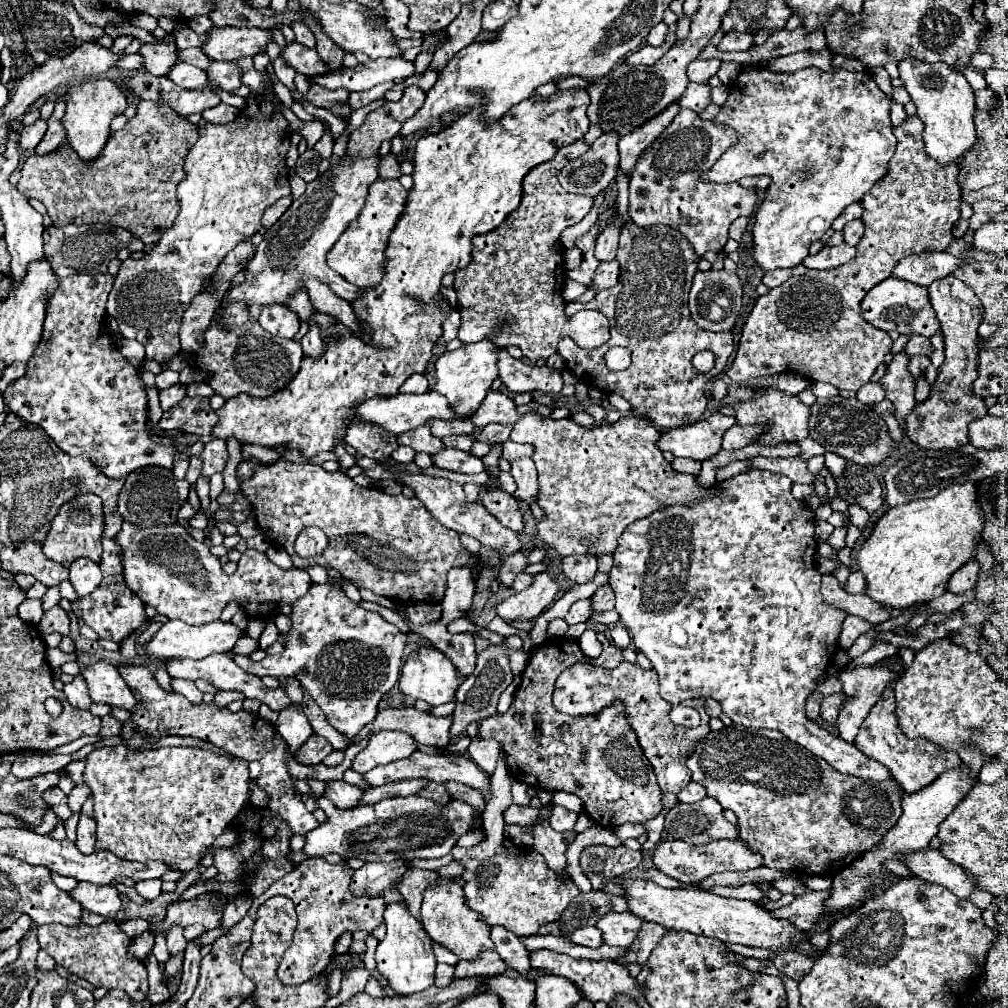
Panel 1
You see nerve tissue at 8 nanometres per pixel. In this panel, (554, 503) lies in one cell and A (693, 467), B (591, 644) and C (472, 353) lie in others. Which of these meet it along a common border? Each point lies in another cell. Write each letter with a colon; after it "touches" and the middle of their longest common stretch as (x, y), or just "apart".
A: touches (681, 472)
B: apart
C: touches (480, 403)

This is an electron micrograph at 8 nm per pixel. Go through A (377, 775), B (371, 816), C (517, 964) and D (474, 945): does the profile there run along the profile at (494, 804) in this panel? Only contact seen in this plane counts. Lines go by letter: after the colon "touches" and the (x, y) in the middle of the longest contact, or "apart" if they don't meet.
A: touches (490, 788)
B: touches (482, 816)
C: touches (507, 929)
D: touches (473, 910)

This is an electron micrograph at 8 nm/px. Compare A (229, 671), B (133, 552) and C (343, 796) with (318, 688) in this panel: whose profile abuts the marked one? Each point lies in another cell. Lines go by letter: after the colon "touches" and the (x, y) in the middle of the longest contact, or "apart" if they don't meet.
A: touches (244, 669)
B: touches (302, 595)
C: apart

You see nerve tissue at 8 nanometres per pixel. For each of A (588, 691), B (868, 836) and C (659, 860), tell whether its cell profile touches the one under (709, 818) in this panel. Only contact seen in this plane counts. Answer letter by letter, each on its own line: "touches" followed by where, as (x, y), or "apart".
A: touches (667, 813)
B: touches (716, 801)
C: touches (705, 842)

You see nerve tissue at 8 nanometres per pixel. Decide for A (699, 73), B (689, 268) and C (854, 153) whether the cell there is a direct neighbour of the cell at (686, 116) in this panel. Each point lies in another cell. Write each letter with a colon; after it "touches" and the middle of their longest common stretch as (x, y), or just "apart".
A: apart
B: touches (671, 227)
C: touches (720, 155)

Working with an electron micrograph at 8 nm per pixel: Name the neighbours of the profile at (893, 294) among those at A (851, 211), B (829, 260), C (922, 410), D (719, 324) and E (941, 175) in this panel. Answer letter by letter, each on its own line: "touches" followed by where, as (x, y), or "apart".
A: apart
B: apart
C: touches (933, 310)
D: apart
E: touches (860, 307)

